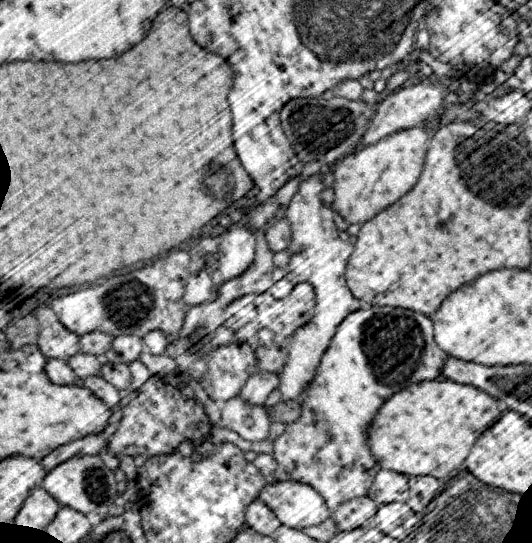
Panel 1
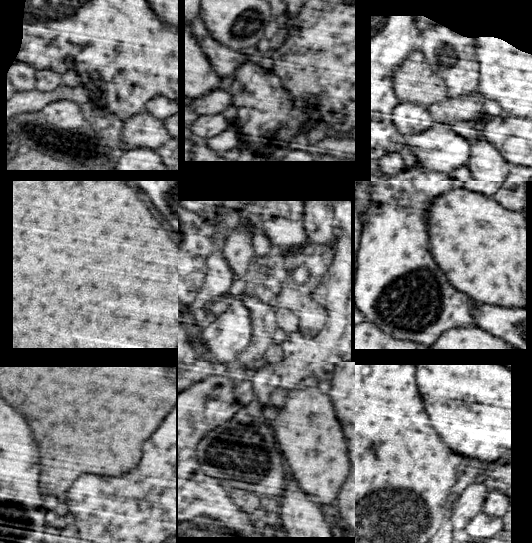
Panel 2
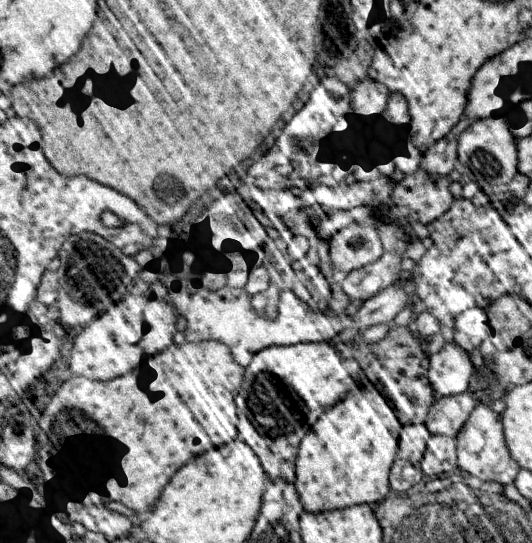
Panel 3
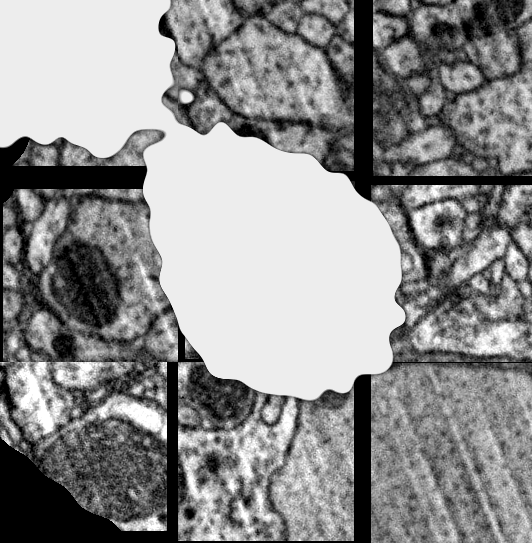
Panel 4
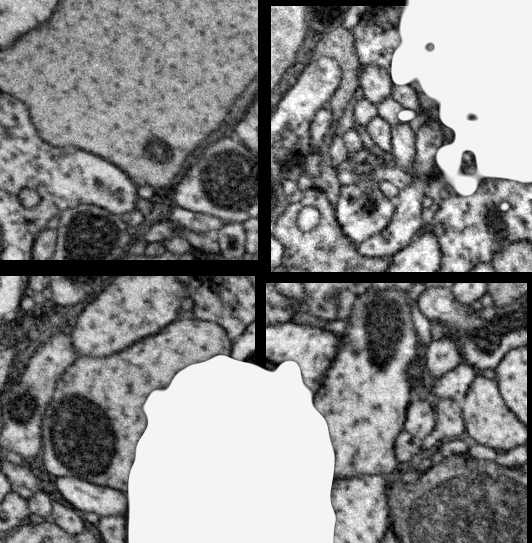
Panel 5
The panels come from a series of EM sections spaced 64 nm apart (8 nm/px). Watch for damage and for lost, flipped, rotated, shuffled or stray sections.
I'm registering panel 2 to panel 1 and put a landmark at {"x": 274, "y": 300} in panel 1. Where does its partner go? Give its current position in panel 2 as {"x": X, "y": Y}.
{"x": 289, "y": 309}

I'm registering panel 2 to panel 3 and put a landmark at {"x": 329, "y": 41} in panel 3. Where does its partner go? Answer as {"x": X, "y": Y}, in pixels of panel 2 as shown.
{"x": 85, "y": 158}

